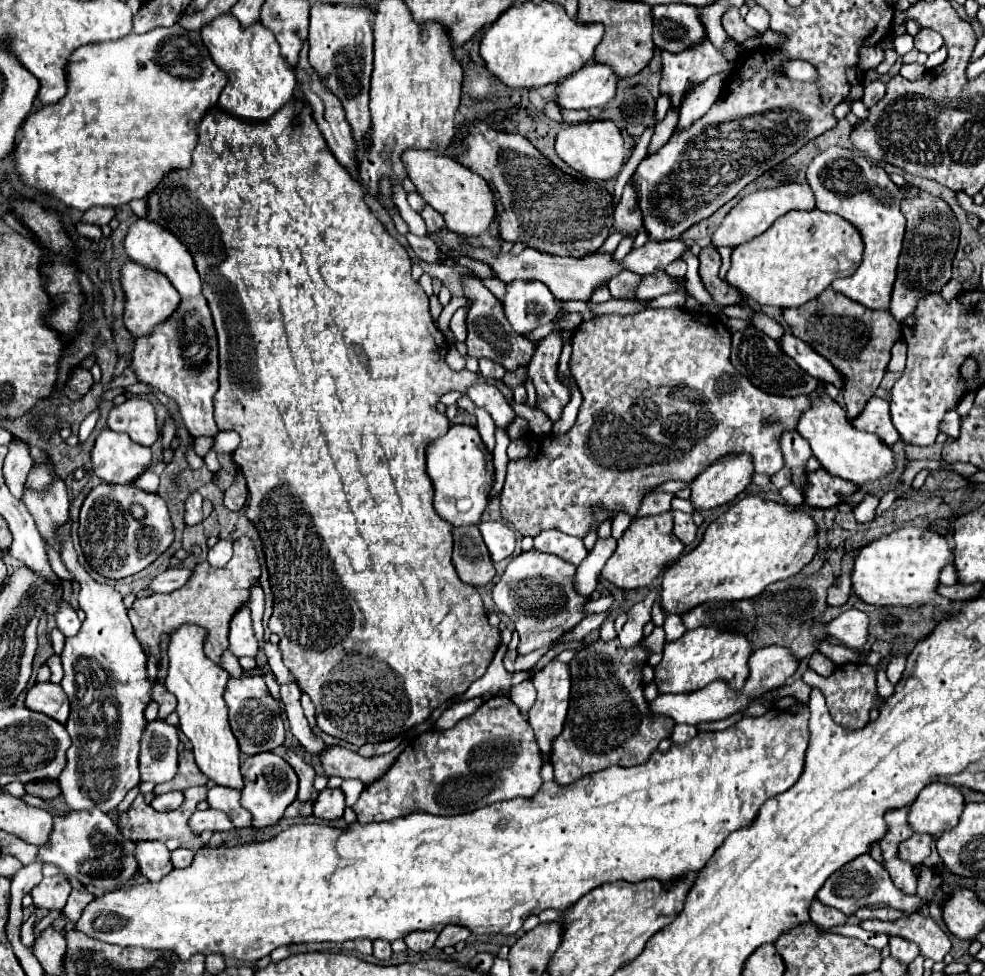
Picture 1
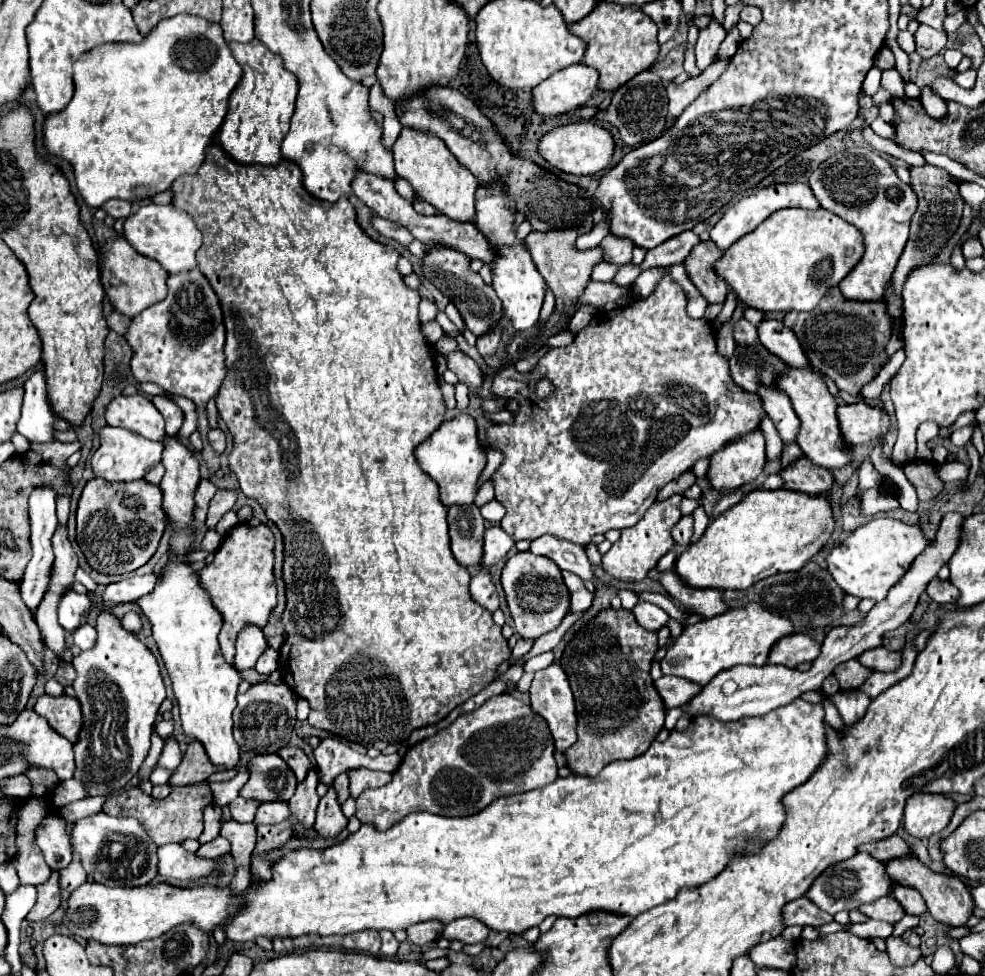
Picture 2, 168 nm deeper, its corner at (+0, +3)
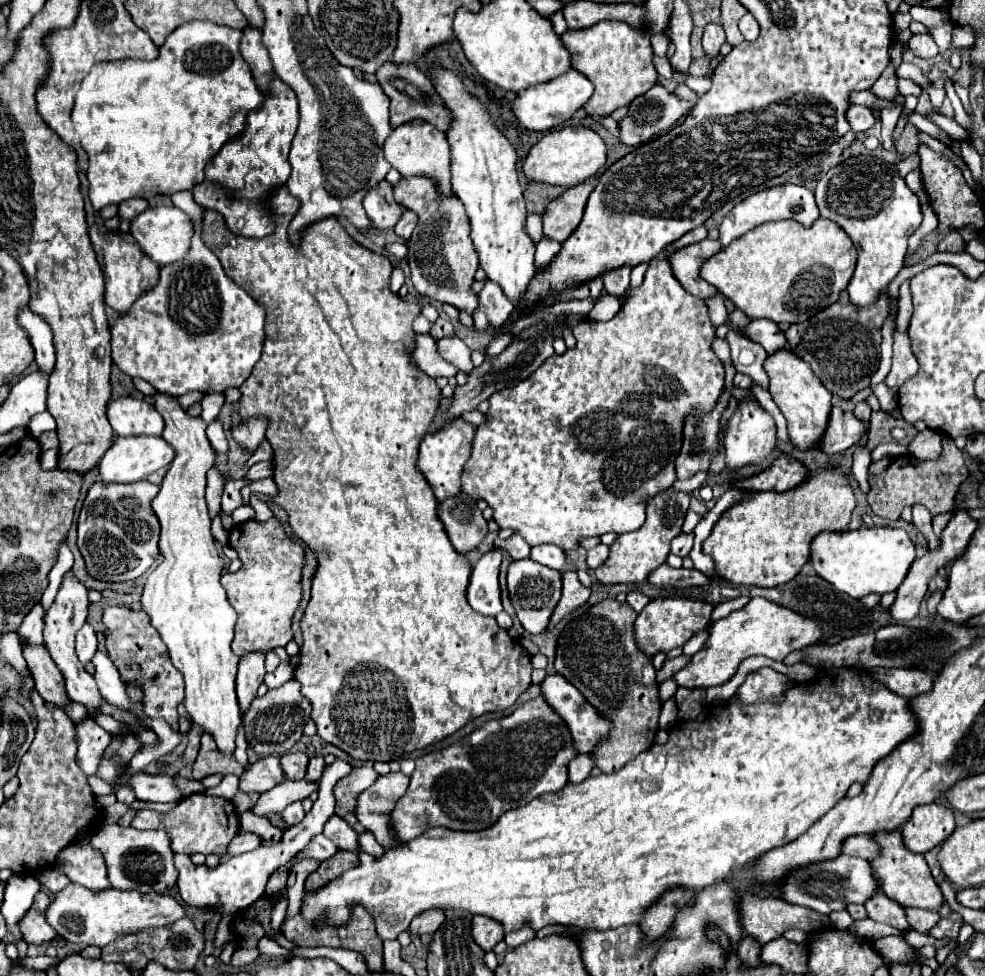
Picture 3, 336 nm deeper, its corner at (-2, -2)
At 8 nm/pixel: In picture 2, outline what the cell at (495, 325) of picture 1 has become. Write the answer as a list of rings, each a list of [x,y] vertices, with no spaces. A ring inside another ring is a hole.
[[[430,248],[430,254],[422,260],[422,270],[424,276],[434,282],[436,288],[440,288],[446,296],[450,296],[452,304],[458,308],[458,312],[462,314],[466,328],[474,334],[474,336],[484,336],[490,330],[494,330],[496,326],[502,324],[504,318],[504,308],[502,302],[498,300],[496,292],[492,286],[484,284],[484,280],[480,278],[480,274],[470,270],[470,258],[462,256],[460,252],[448,250],[448,248]]]

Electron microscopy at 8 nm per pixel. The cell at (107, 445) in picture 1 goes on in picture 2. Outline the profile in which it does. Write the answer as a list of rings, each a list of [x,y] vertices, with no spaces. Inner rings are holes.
[[[104,426],[100,430],[100,446],[92,454],[90,464],[92,464],[94,474],[108,482],[130,482],[130,480],[140,480],[144,476],[144,472],[148,472],[152,466],[156,466],[160,462],[162,450],[164,450],[162,442],[146,440],[146,438],[126,432],[122,428]]]

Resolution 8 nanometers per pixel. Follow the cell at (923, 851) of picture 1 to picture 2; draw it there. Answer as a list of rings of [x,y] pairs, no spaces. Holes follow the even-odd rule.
[[[890,836],[886,840],[880,840],[880,842],[870,842],[870,844],[864,844],[860,850],[868,852],[870,856],[878,858],[880,862],[890,862],[890,860],[896,860],[896,858],[904,858],[904,856],[914,856],[910,844],[906,840],[902,840],[900,836]]]

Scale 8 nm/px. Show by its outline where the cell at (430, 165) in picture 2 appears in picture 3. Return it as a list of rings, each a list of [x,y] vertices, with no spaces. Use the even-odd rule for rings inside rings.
[[[418,119],[418,121],[410,121],[410,123],[404,123],[396,129],[392,129],[392,133],[388,135],[388,139],[384,143],[384,157],[394,169],[400,171],[402,177],[412,177],[412,175],[434,177],[440,183],[440,193],[452,195],[448,141],[446,141],[444,133],[438,131],[436,127],[432,127],[428,121]]]

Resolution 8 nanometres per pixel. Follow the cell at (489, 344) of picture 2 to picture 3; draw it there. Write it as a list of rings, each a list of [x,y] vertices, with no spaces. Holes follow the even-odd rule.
[[[486,279],[484,289],[478,293],[478,307],[474,311],[474,327],[500,327],[508,321],[514,305],[504,297],[504,291],[494,281]]]

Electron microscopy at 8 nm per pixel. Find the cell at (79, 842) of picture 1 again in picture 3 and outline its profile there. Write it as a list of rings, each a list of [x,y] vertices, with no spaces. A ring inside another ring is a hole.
[[[100,825],[92,839],[92,845],[102,851],[108,865],[108,879],[116,889],[136,889],[140,893],[164,893],[176,885],[174,853],[170,849],[168,833],[164,831],[138,831],[134,827]]]

